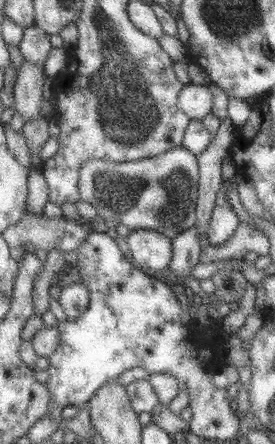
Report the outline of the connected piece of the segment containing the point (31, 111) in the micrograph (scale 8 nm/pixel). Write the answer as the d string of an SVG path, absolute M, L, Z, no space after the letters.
M25 61L16 85L16 109L30 121L42 118L47 73L44 66Z

